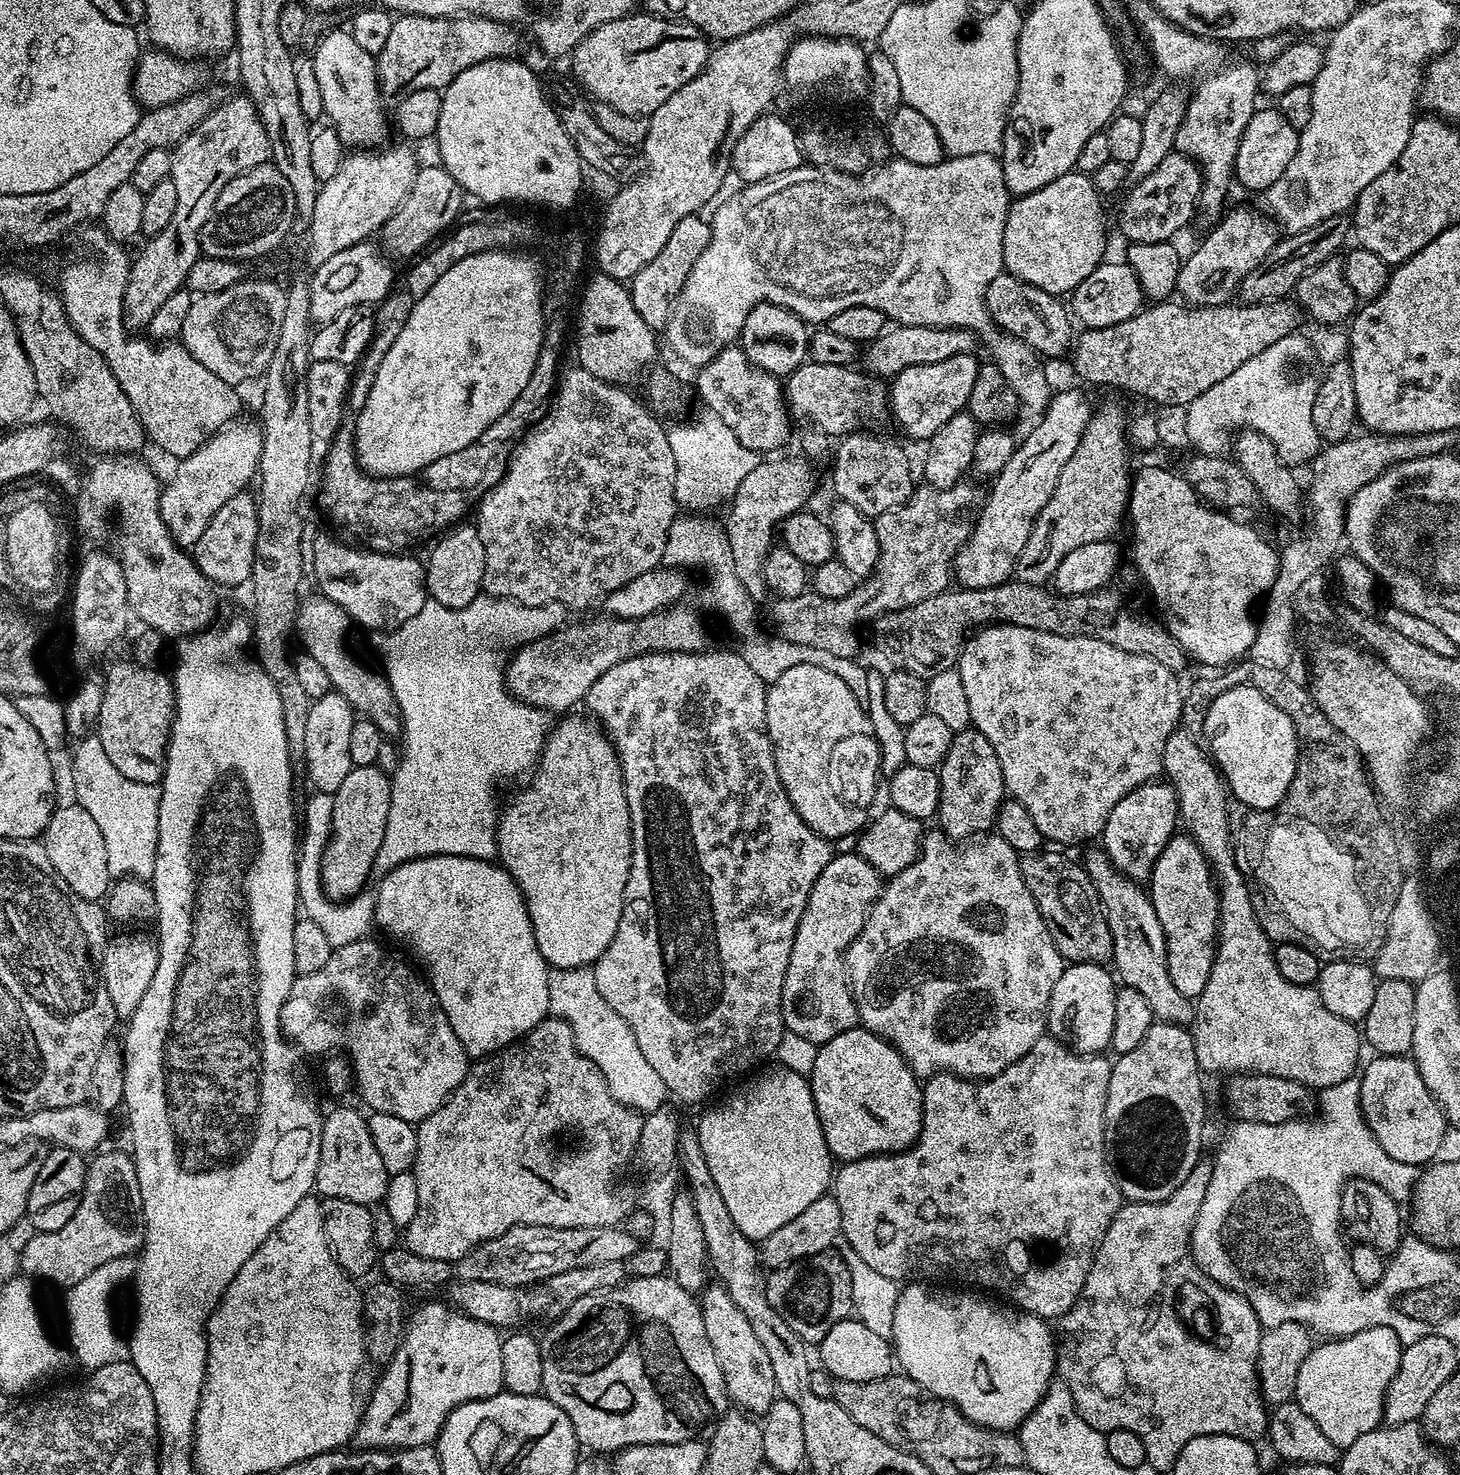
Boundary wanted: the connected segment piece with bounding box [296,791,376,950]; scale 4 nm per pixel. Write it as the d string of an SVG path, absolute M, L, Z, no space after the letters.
M313 791L312 797L302 804L302 835L298 840L298 859L296 861L296 877L298 878L298 904L307 919L318 922L318 926L330 941L333 950L346 946L350 942L358 942L369 935L374 928L376 918L376 897L365 890L358 896L348 900L334 901L324 895L324 887L320 881L320 863L322 854L332 834L332 798L329 793Z

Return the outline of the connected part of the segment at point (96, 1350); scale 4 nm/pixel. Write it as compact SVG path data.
M107 1267L100 1268L95 1272L94 1278L89 1278L71 1285L67 1289L68 1297L64 1300L64 1312L68 1315L68 1340L72 1343L72 1352L85 1364L85 1369L91 1370L101 1368L115 1360L127 1360L128 1345L116 1333L116 1328L112 1325L112 1287L116 1284L116 1276Z

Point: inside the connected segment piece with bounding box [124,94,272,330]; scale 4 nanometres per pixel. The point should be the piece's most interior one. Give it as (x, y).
(232, 139)

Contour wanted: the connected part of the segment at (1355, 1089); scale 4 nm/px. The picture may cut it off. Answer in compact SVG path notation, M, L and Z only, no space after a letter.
M1353 1078L1346 1082L1338 1082L1329 1088L1321 1088L1318 1092L1318 1115L1320 1121L1317 1124L1307 1124L1308 1120L1299 1118L1278 1122L1276 1125L1267 1125L1266 1122L1244 1121L1237 1119L1235 1125L1224 1136L1224 1142L1220 1146L1220 1153L1214 1156L1212 1177L1210 1178L1210 1190L1206 1190L1206 1198L1202 1202L1200 1216L1196 1219L1196 1232L1199 1233L1198 1244L1209 1248L1212 1253L1209 1256L1199 1257L1198 1263L1205 1269L1209 1276L1222 1281L1225 1288L1231 1288L1240 1296L1250 1302L1250 1306L1258 1314L1261 1325L1265 1329L1274 1326L1282 1326L1282 1322L1294 1322L1306 1324L1317 1337L1339 1338L1354 1335L1360 1331L1360 1316L1364 1316L1364 1288L1365 1284L1356 1276L1356 1268L1348 1257L1348 1248L1344 1245L1345 1237L1342 1235L1342 1221L1340 1219L1340 1203L1342 1202L1342 1190L1350 1180L1357 1179L1352 1173L1352 1152L1354 1144L1340 1144L1340 1136L1344 1136L1344 1128L1356 1124L1356 1118L1364 1118L1360 1110L1360 1082Z

